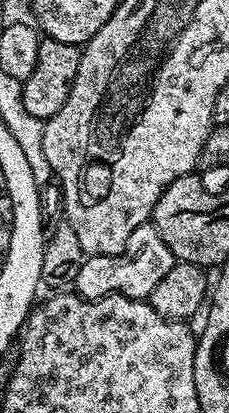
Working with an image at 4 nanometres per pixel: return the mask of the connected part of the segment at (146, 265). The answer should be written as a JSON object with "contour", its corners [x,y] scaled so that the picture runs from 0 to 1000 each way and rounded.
{"contour":[[[668,535],[611,542],[576,571],[559,571],[559,591],[520,615],[397,615],[362,634],[349,659],[332,659],[319,700],[358,722],[450,722],[476,712],[520,712],[546,722],[651,724],[664,697],[716,678],[716,666],[760,646],[760,613],[699,581],[699,562],[681,562]]]}

